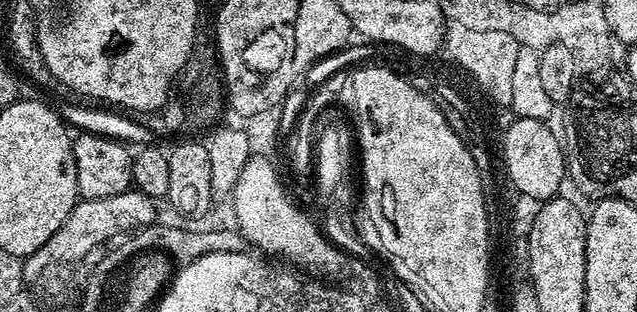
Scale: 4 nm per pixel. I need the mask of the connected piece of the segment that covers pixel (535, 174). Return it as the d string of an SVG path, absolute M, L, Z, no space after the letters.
M515 117L503 138L501 159L505 162L505 177L510 178L519 195L549 200L557 195L561 182L568 177L563 139L548 126L540 119Z

